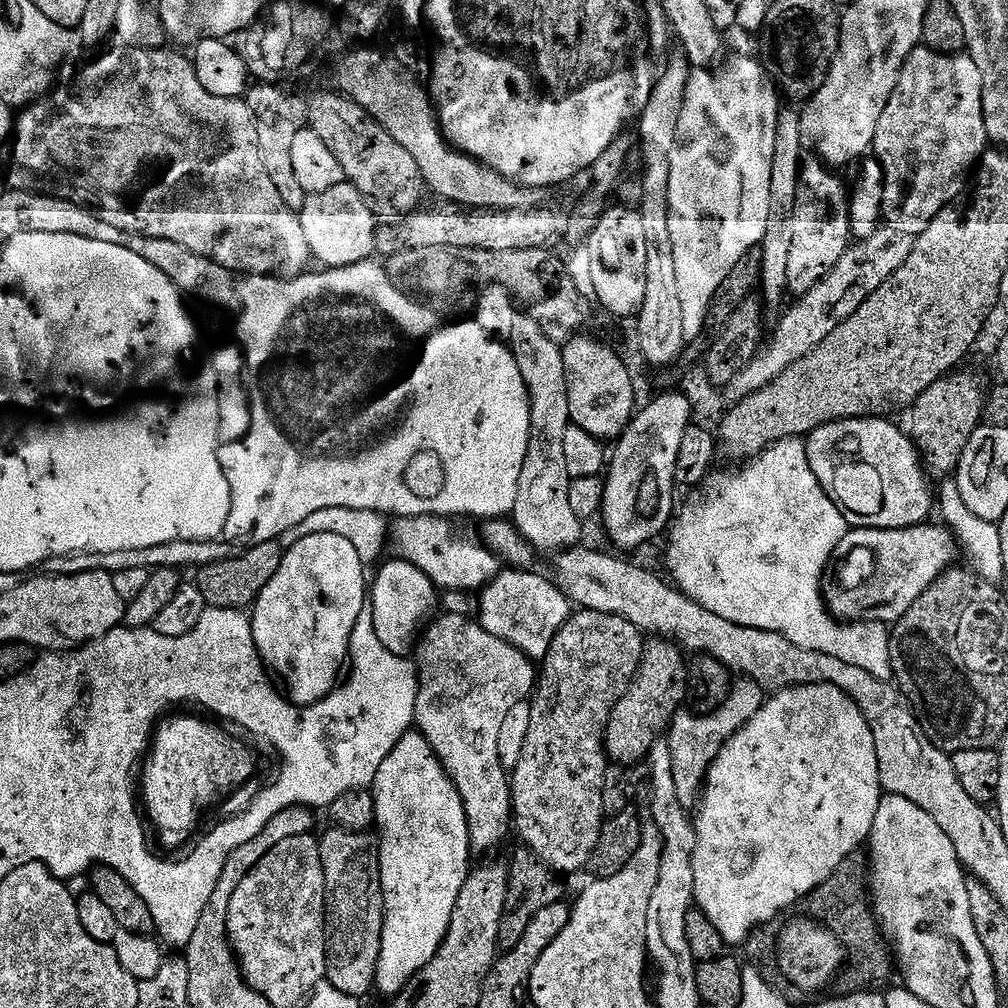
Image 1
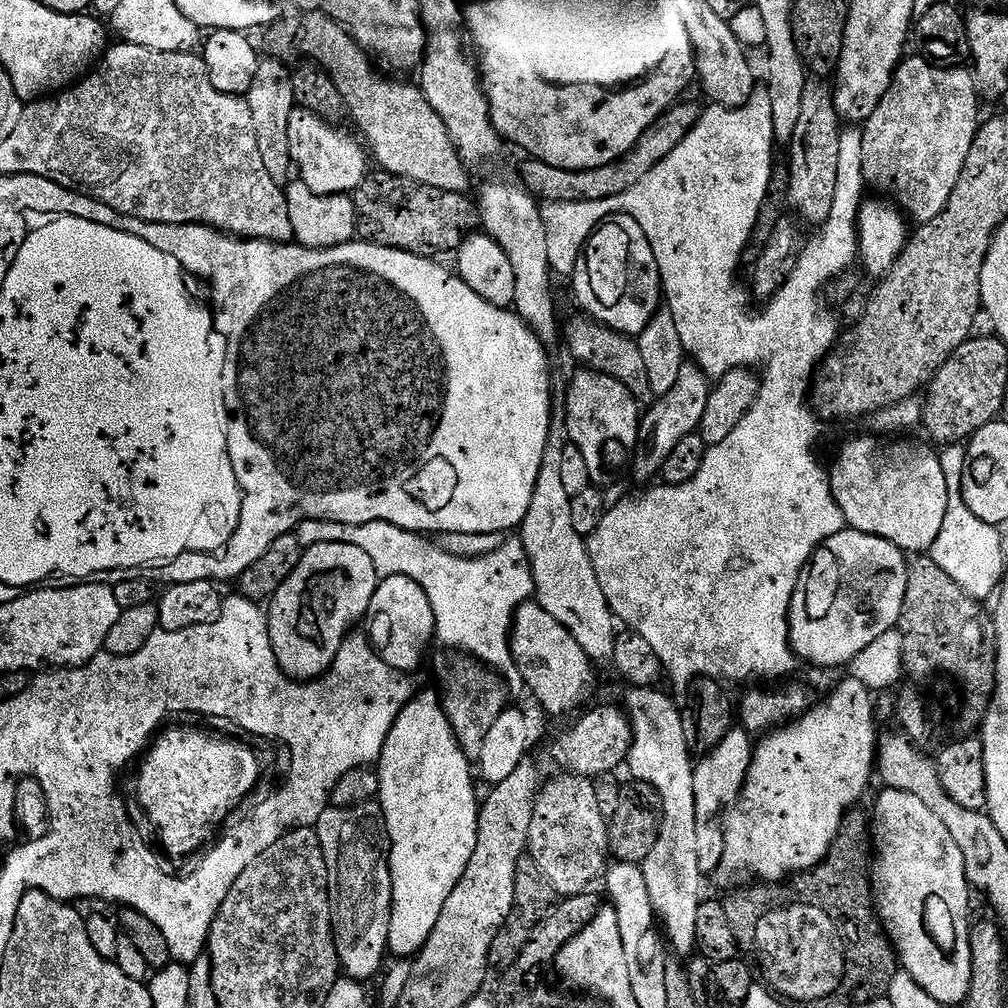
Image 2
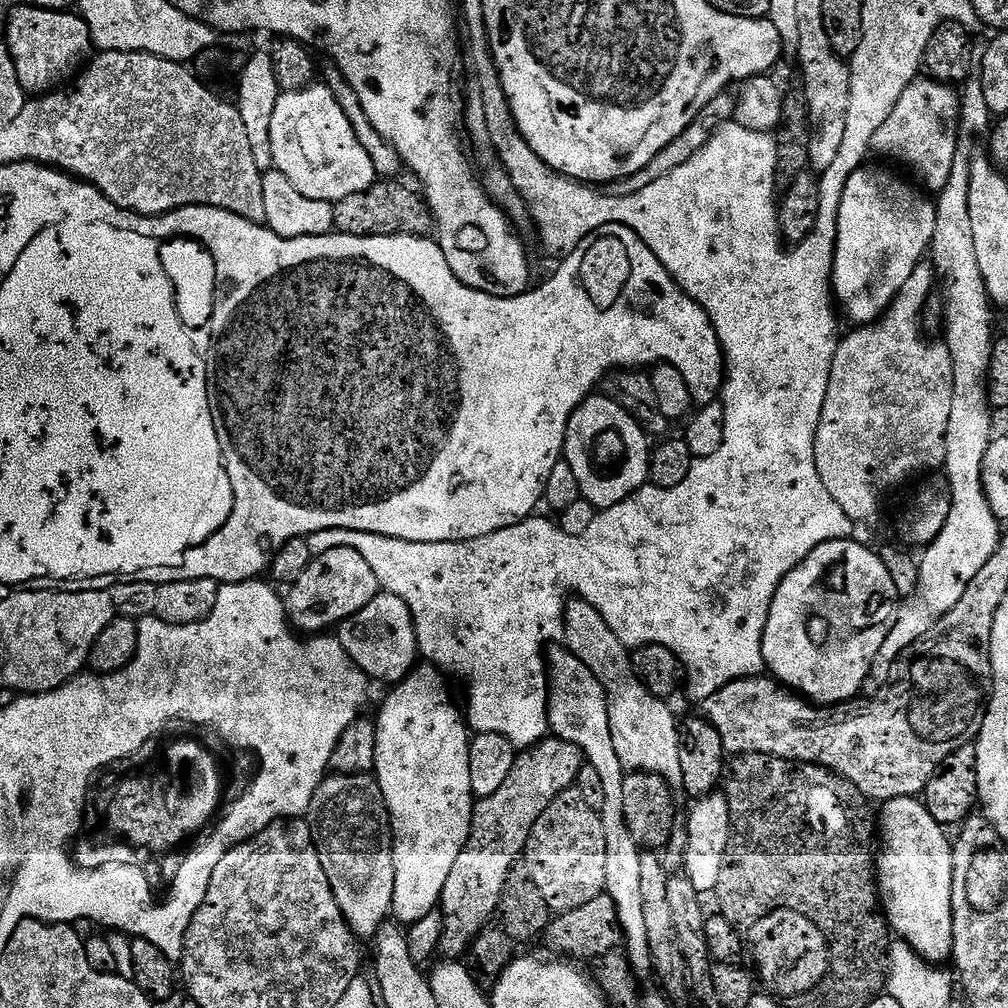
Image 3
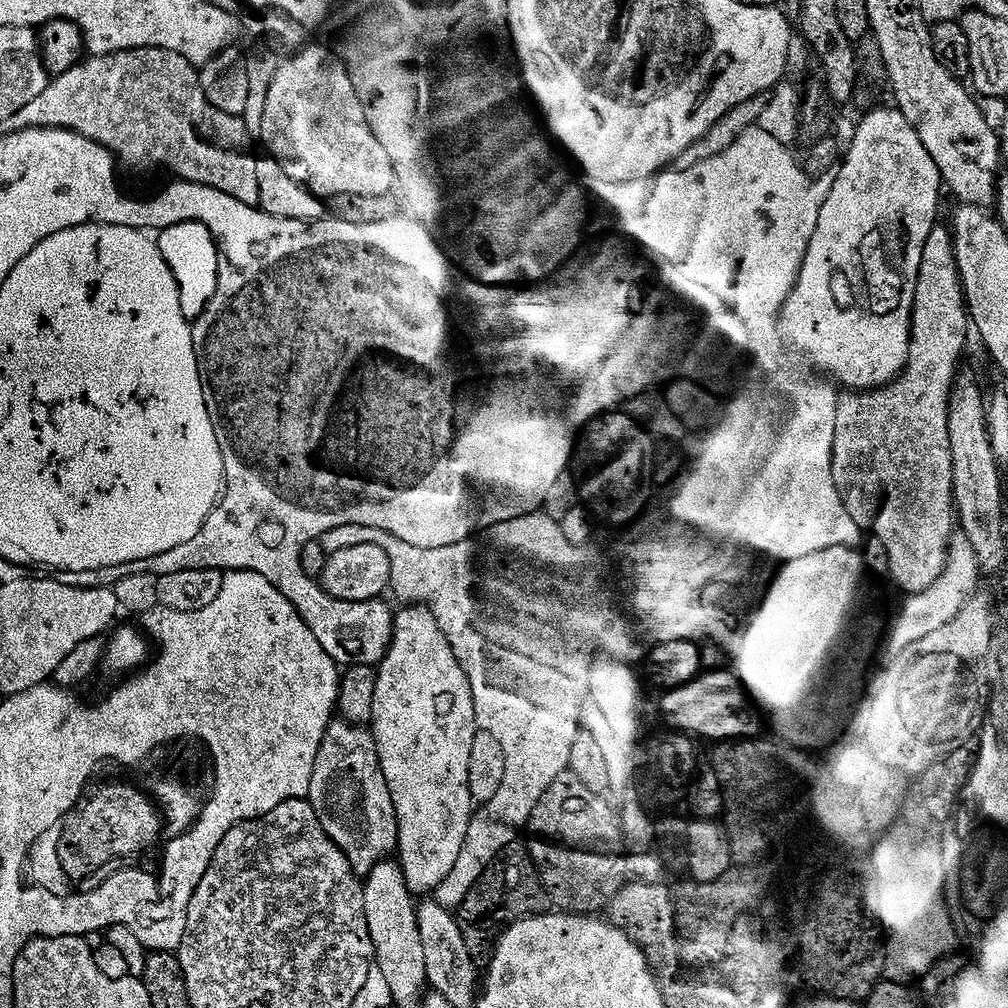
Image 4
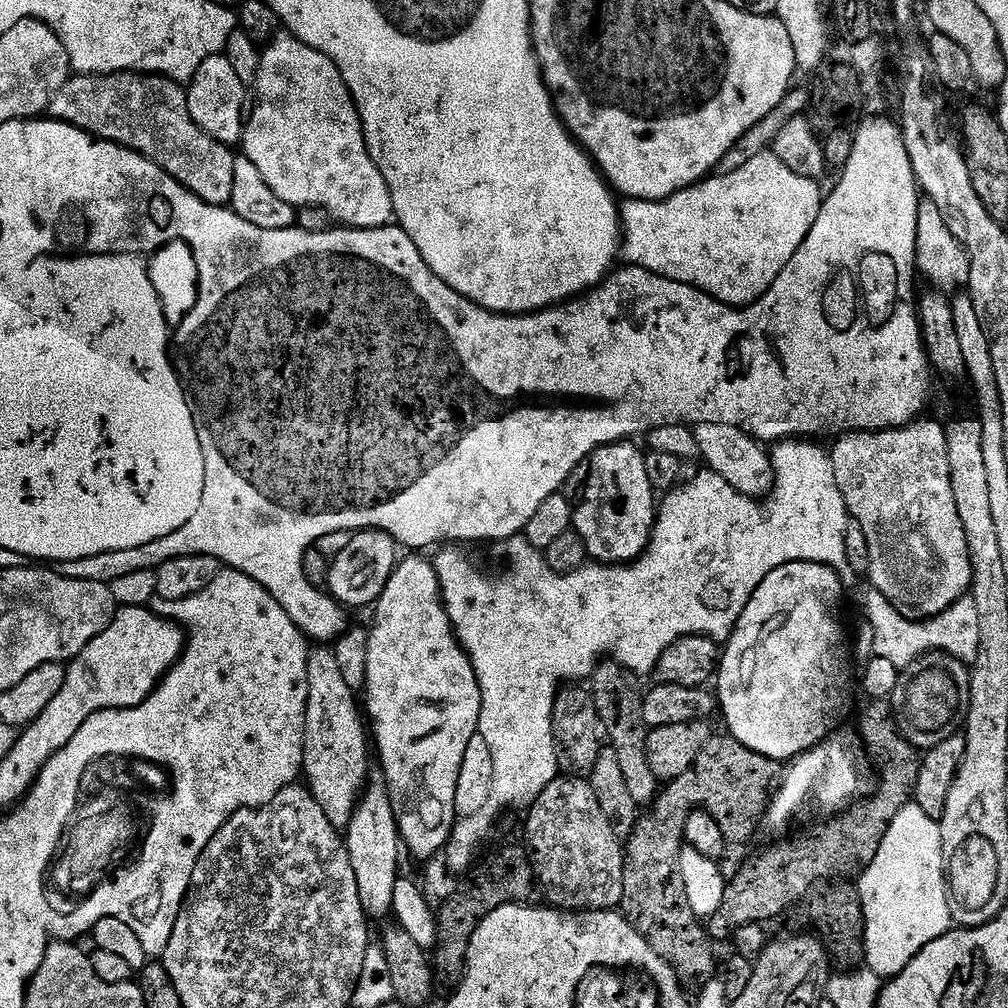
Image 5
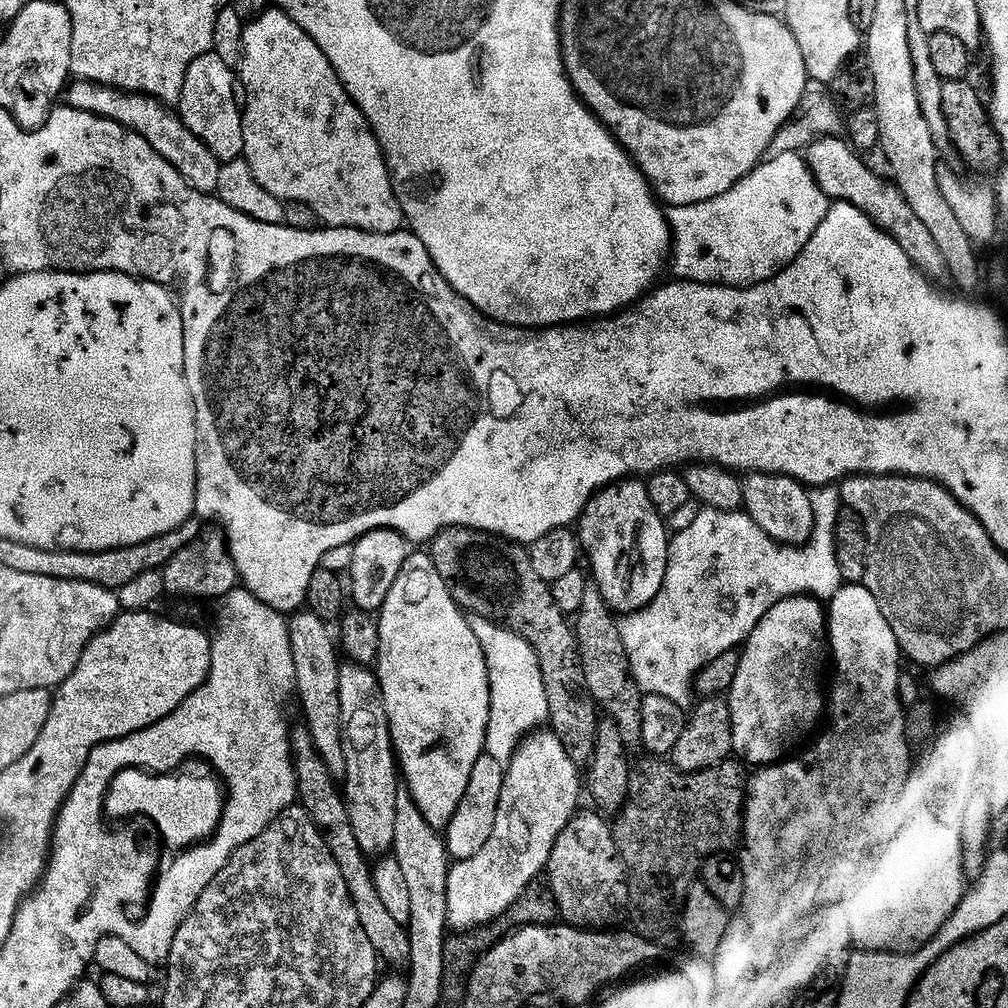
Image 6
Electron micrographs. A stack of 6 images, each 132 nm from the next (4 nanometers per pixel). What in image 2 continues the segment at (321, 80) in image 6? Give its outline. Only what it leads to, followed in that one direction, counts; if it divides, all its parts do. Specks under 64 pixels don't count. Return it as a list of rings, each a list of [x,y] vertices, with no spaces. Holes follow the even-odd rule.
[[[307,110],[293,111],[288,126],[288,159],[300,171],[299,183],[316,196],[342,196],[356,191],[366,178],[365,151],[344,136],[339,136],[323,119]]]

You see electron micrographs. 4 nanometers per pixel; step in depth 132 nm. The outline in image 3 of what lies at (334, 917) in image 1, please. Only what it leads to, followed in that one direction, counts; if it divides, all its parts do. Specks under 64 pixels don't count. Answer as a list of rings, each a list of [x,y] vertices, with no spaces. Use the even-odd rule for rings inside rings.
[[[325,775],[316,787],[306,819],[314,846],[322,858],[322,870],[326,870],[326,878],[330,878],[330,890],[334,890],[334,902],[338,902],[338,910],[342,910],[350,930],[358,938],[375,937],[380,927],[392,916],[394,902],[392,820],[388,817],[388,807],[382,798],[382,790],[375,775]]]

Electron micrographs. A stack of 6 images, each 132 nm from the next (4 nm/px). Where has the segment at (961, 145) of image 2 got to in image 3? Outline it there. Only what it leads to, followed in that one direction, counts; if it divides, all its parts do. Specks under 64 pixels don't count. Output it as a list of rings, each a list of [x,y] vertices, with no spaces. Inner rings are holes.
[[[917,78],[908,85],[902,98],[898,98],[898,106],[894,106],[890,118],[882,122],[878,134],[874,134],[872,152],[905,164],[929,188],[929,193],[939,194],[950,179],[958,137],[953,129],[952,132],[948,129],[948,120],[960,119],[961,97],[953,85]]]

